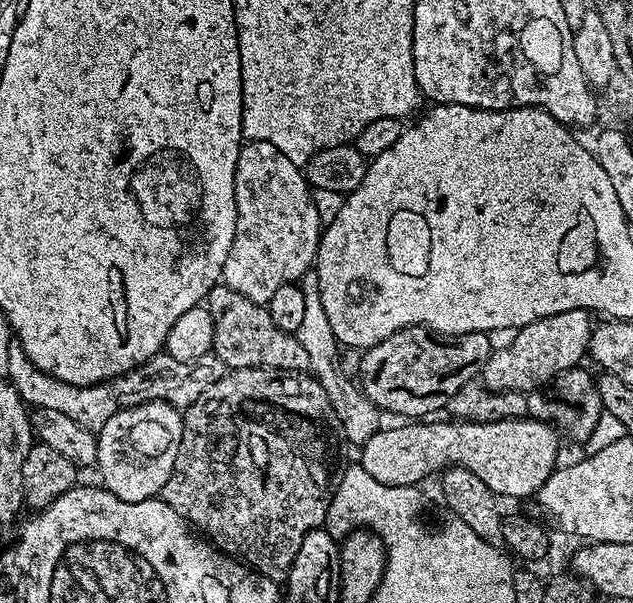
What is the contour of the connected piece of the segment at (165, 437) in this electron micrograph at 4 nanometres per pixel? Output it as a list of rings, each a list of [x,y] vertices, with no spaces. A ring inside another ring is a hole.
[[[150,402],[128,410],[120,408],[113,420],[109,420],[109,424],[105,424],[105,428],[97,432],[97,471],[99,470],[100,476],[103,477],[103,489],[113,492],[113,496],[126,502],[140,502],[156,497],[173,471],[177,448],[181,442],[183,419],[184,415],[168,402]]]

